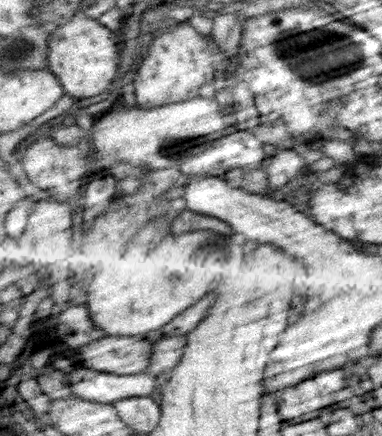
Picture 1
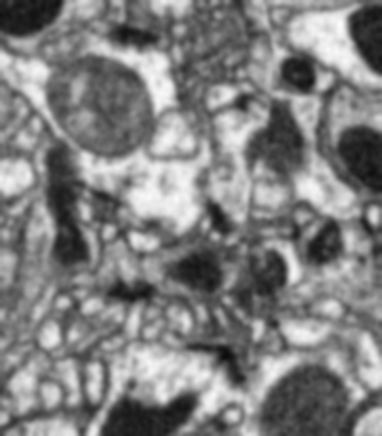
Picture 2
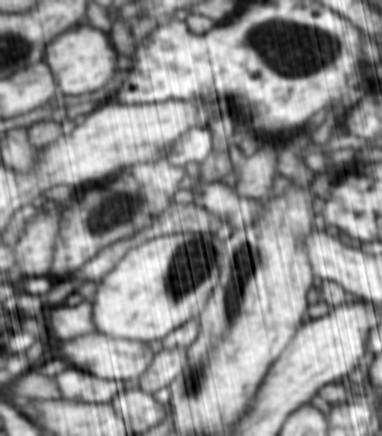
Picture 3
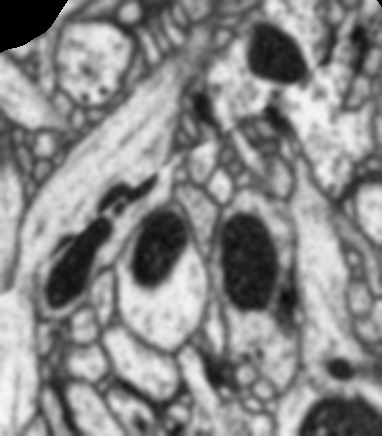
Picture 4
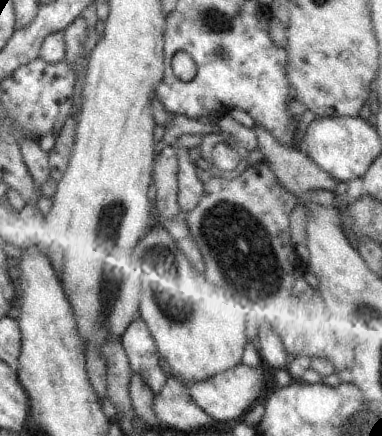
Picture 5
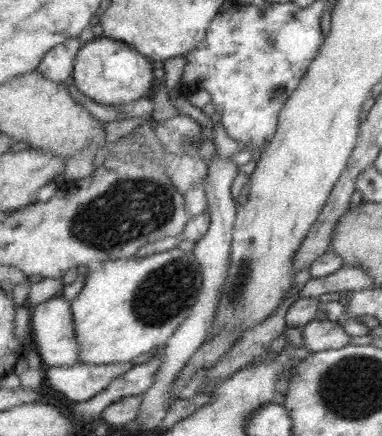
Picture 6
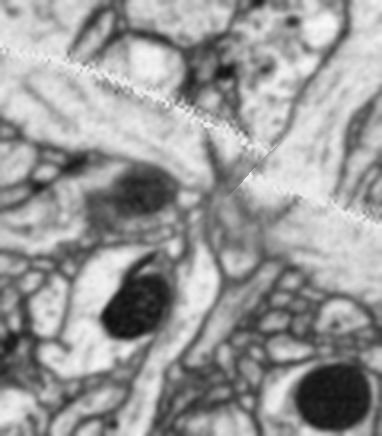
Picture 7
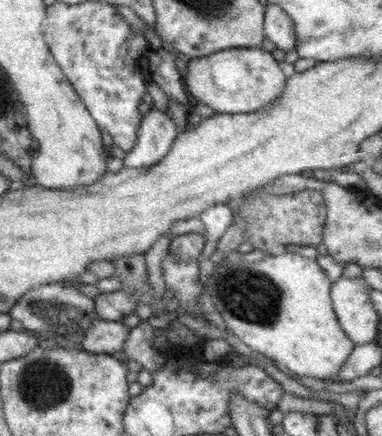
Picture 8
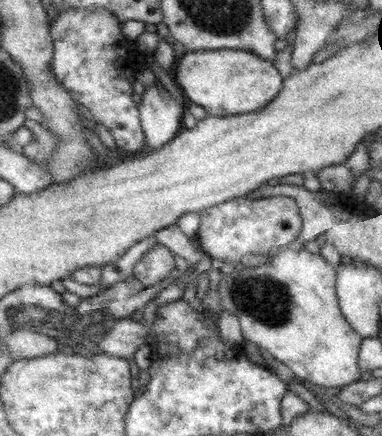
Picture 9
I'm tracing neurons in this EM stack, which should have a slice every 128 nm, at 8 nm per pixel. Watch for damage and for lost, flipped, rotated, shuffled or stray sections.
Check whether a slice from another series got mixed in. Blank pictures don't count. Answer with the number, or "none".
2

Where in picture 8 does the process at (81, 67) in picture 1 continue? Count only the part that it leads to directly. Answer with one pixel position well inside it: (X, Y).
(236, 81)

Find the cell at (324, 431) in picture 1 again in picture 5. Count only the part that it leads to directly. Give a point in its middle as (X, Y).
(2, 340)

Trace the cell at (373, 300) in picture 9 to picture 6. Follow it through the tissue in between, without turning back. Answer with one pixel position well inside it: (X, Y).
(52, 325)

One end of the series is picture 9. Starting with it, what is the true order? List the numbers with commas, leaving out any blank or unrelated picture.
9, 8, 7, 6, 5, 4, 3, 1

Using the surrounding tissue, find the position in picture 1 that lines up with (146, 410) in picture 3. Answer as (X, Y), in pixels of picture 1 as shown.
(136, 408)

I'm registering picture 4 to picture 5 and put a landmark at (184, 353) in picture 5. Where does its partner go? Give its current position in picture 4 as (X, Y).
(136, 325)

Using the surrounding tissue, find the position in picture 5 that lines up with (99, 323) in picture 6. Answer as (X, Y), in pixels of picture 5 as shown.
(215, 358)

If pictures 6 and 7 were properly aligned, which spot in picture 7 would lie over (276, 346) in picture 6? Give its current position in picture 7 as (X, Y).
(256, 355)

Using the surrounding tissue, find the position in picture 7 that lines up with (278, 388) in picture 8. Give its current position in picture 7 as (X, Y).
(97, 401)

